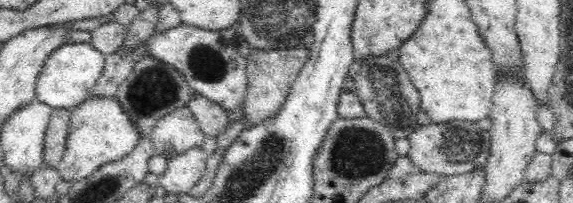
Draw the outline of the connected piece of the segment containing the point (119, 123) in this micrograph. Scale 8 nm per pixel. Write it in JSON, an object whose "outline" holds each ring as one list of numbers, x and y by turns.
{"outline":[[88,97,74,107,70,114,66,147,57,169,62,180,67,182,84,179,103,164,122,159,128,152,133,151,139,139,143,139,140,130,123,112,115,98]]}

